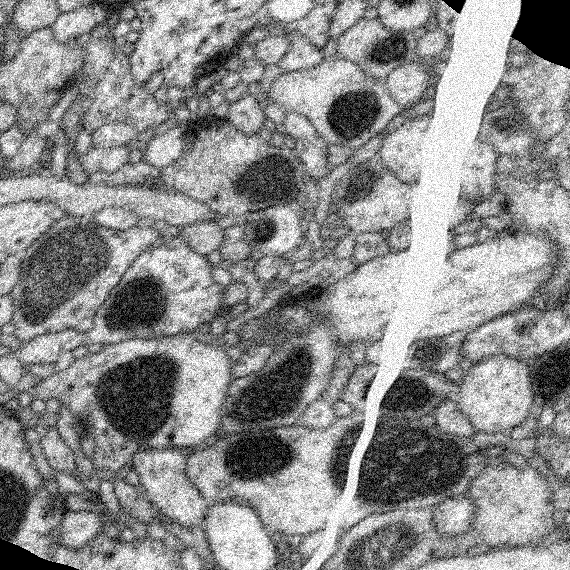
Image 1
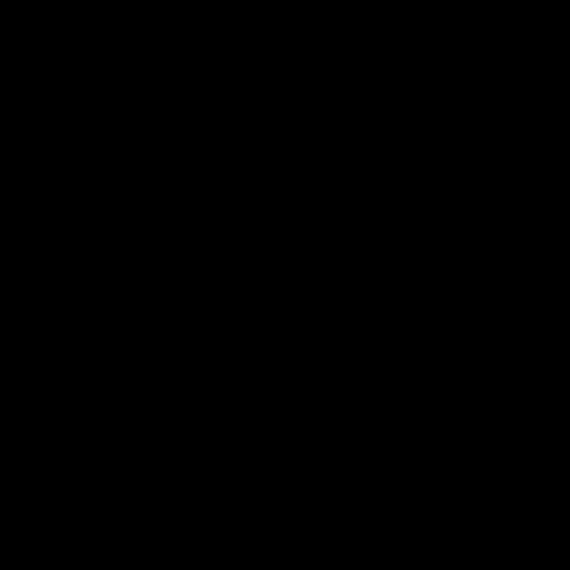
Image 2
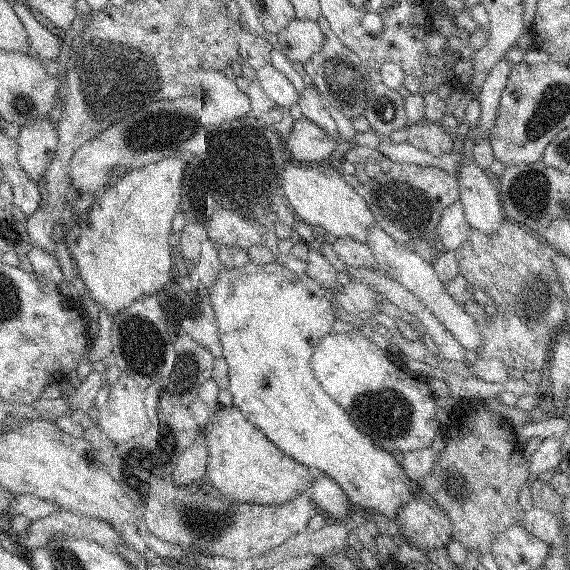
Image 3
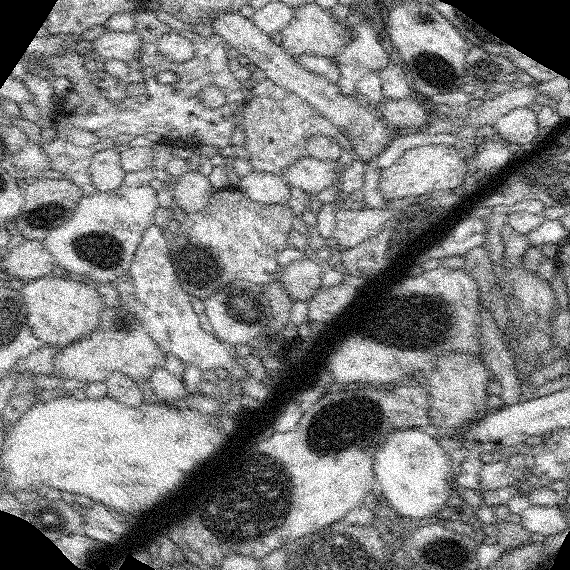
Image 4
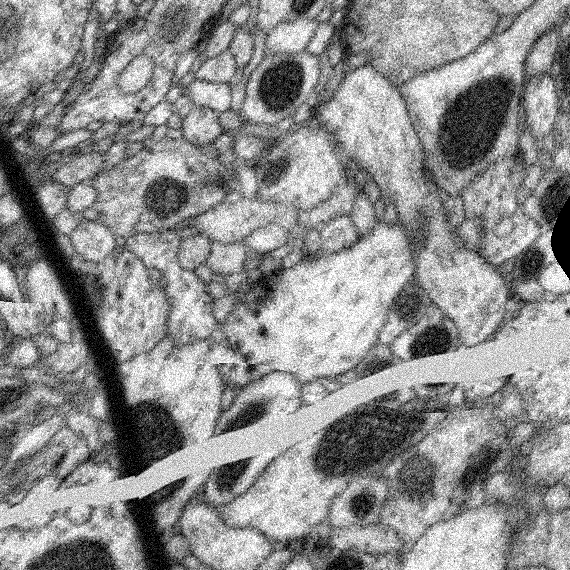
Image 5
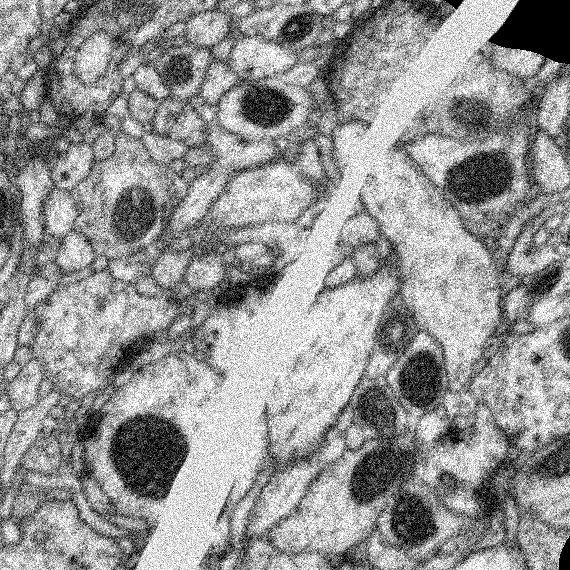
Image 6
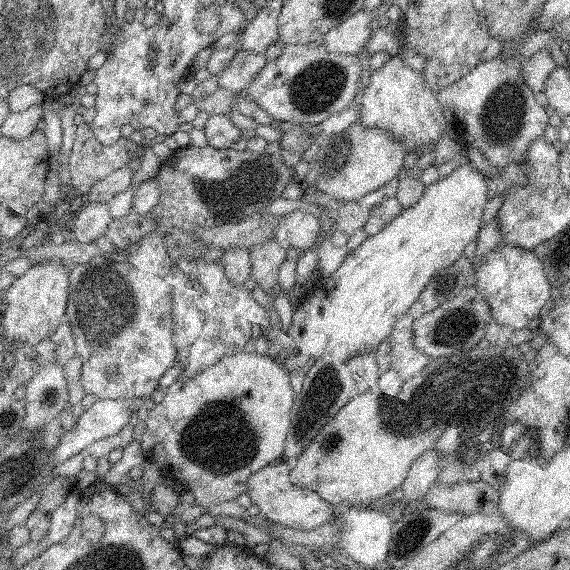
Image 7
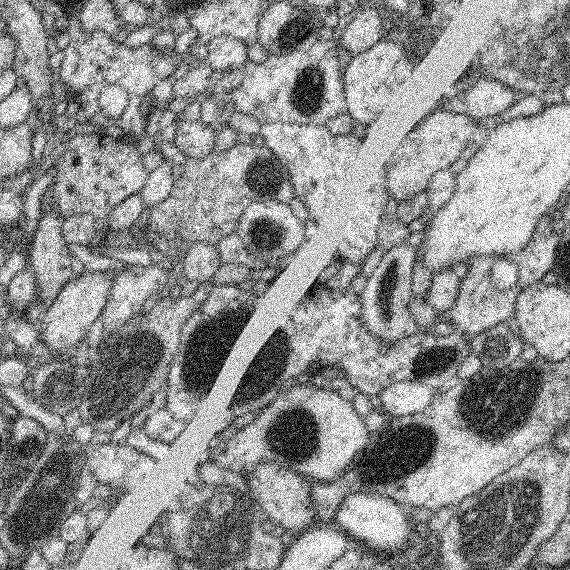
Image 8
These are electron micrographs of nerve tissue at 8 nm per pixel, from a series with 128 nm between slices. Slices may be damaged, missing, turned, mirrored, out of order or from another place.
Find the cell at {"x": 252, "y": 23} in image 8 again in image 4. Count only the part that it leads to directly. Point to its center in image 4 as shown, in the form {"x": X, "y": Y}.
{"x": 168, "y": 113}

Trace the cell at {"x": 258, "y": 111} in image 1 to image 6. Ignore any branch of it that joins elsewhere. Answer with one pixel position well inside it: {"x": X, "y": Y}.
{"x": 175, "y": 120}

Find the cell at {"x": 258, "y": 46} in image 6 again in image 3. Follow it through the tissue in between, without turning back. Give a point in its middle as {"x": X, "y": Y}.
{"x": 299, "y": 42}

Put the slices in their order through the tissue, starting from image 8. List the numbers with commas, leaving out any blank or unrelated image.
8, 4, 1, 7, 5, 6, 3

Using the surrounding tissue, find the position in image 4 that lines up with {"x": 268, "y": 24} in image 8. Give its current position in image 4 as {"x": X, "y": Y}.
{"x": 55, "y": 186}

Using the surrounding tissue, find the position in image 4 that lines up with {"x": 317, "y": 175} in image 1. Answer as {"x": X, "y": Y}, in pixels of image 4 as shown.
{"x": 169, "y": 283}

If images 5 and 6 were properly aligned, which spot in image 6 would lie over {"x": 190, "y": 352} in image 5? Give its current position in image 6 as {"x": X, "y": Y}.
{"x": 171, "y": 365}

